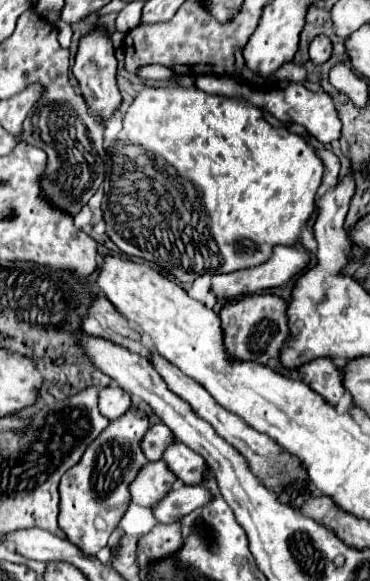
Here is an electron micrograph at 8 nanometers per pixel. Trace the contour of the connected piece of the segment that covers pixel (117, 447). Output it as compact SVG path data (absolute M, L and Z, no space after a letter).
M129 409L121 419L109 423L109 427L87 447L81 461L61 479L59 527L65 531L67 539L87 555L97 555L97 551L107 547L109 535L119 525L131 503L129 485L137 477L137 471L147 463L139 447L147 429L147 415L143 411Z

